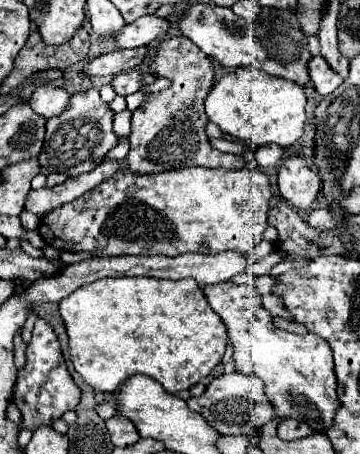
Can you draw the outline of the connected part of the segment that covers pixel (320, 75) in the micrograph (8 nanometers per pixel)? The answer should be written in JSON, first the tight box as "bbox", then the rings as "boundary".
{"bbox":[307,55,343,97],"boundary":[[[321,55],[313,57],[309,61],[307,69],[309,69],[309,79],[311,79],[313,87],[321,97],[333,93],[343,83],[343,79],[339,79],[339,75],[331,71],[331,67],[325,63],[325,59]]]}

